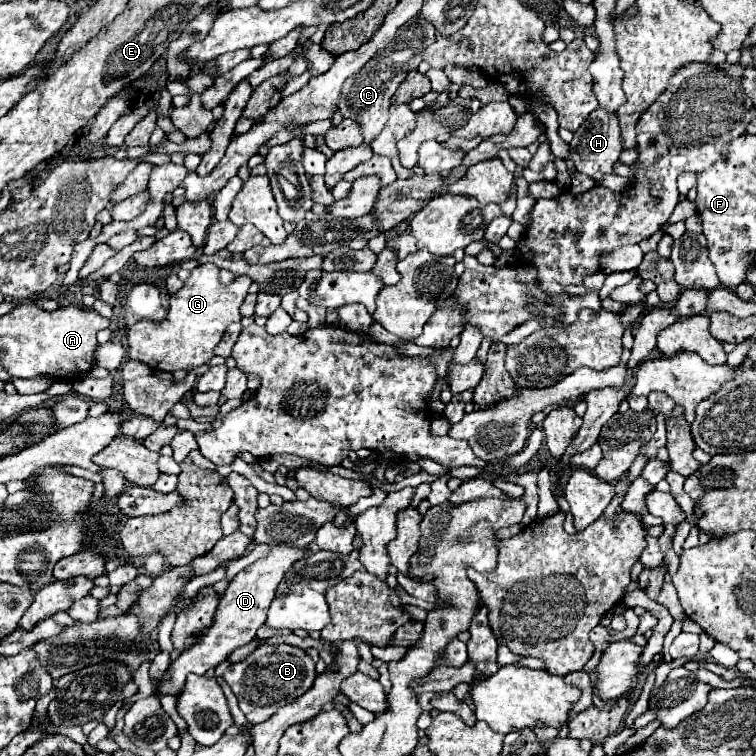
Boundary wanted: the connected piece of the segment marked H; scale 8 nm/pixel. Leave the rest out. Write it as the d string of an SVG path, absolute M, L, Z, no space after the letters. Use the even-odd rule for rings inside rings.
M598 108L592 114L588 114L586 122L582 122L580 128L574 132L574 140L570 142L570 160L574 162L576 170L600 182L606 172L612 172L612 166L618 160L620 150L622 150L622 140L620 140L618 116L608 110Z

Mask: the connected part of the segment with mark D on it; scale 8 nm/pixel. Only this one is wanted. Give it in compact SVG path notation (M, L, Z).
M274 546L266 558L256 560L246 570L238 572L234 576L234 580L230 582L230 586L224 590L224 594L220 598L220 604L216 608L212 624L206 626L196 636L196 642L190 644L190 648L186 648L176 660L170 662L170 666L164 670L164 674L162 674L162 678L160 678L158 686L156 686L154 696L156 698L164 698L164 696L180 694L180 690L182 690L182 686L186 682L186 676L190 672L202 676L206 670L212 670L222 660L226 660L236 648L248 644L256 636L256 630L266 622L266 612L268 612L268 606L270 606L270 602L274 598L274 592L276 592L280 580L284 578L288 568L296 560L300 560L302 556L304 554L298 548Z

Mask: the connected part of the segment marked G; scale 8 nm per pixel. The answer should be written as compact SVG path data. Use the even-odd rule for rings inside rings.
M200 264L198 268L194 268L190 278L184 282L184 288L170 296L170 312L164 322L154 324L142 320L128 330L128 358L140 360L152 370L164 372L190 372L210 362L226 326L242 320L240 306L252 284L246 274L238 274L230 284L222 284L218 274L220 268L214 264Z

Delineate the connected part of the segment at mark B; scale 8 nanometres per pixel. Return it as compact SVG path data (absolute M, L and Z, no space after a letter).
M280 644L280 646L258 646L248 658L232 664L224 672L224 682L232 688L240 702L240 710L246 714L250 724L264 722L274 714L274 706L286 706L288 702L302 696L316 678L314 660L300 648Z

